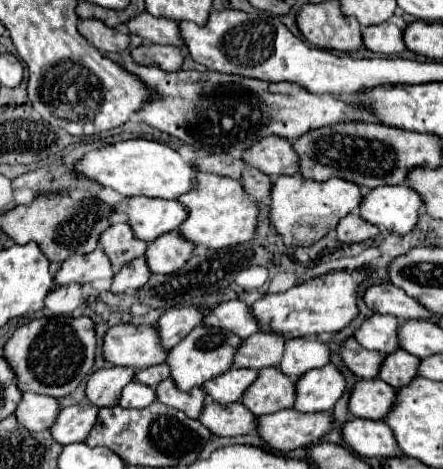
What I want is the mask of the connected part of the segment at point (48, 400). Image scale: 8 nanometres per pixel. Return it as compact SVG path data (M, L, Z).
M24 392L22 402L18 404L18 410L16 410L16 418L30 432L42 432L52 428L58 412L60 412L58 398Z

